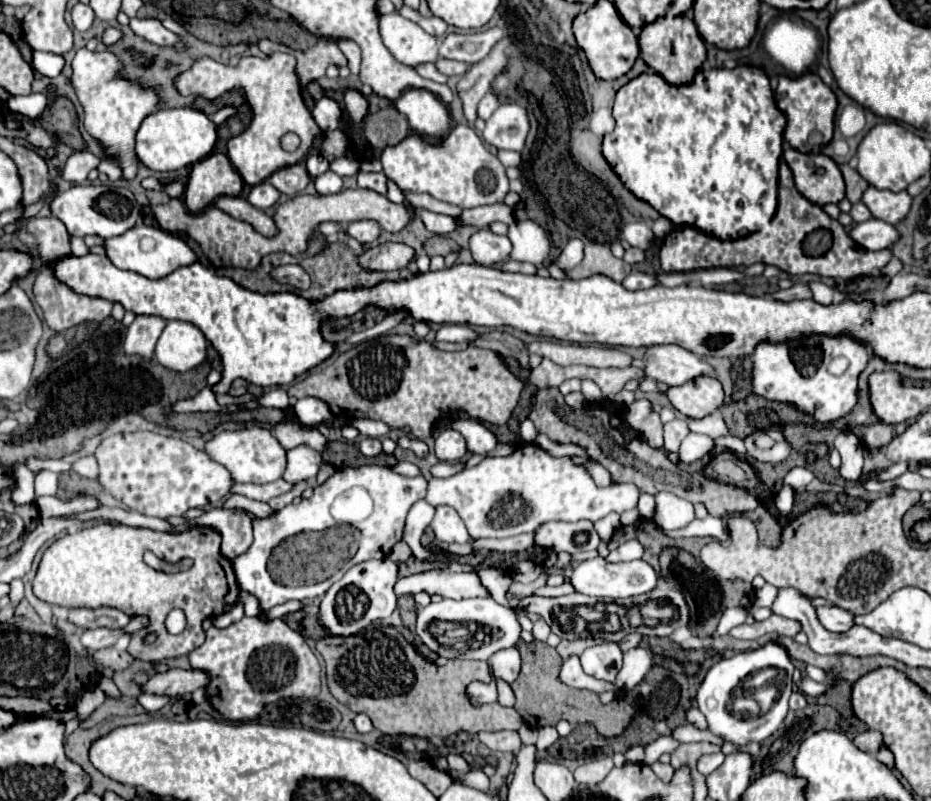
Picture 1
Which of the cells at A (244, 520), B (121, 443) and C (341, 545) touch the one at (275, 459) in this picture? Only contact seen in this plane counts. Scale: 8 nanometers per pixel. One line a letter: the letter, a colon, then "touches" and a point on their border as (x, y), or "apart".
A: apart
B: touches (222, 465)
C: apart

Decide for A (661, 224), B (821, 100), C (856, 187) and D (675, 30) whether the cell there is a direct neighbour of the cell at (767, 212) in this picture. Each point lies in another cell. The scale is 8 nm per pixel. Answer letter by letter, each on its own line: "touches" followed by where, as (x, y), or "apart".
A: touches (669, 220)
B: touches (782, 113)
C: apart
D: touches (670, 82)

